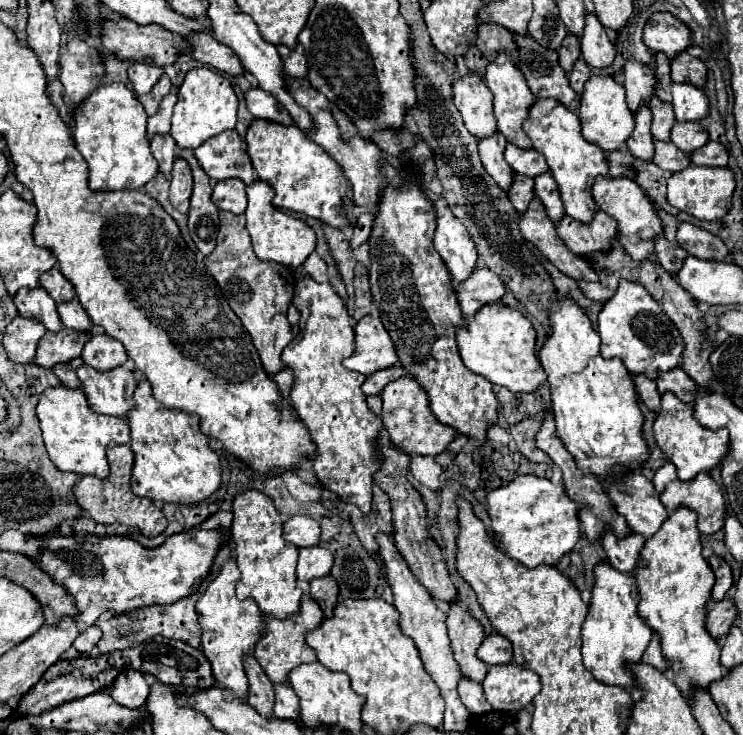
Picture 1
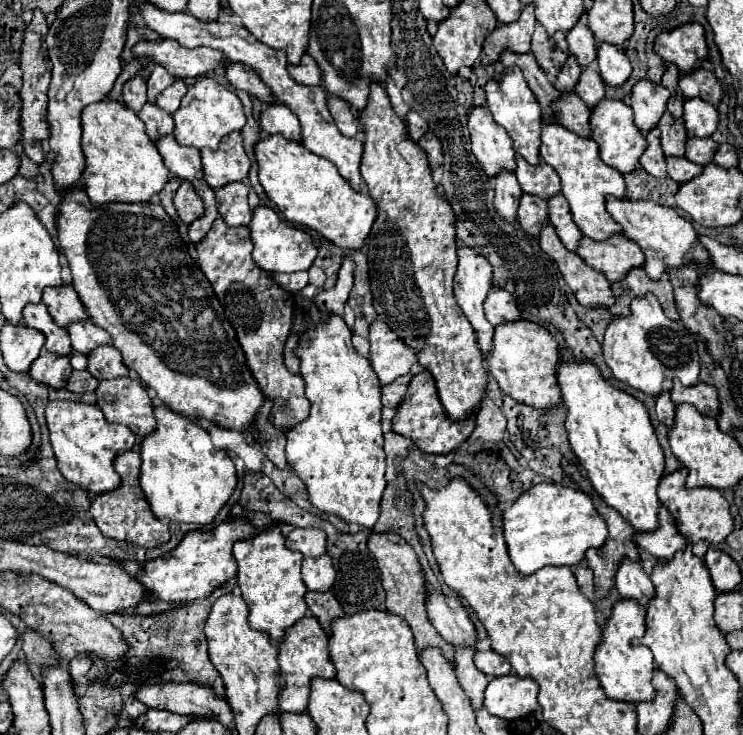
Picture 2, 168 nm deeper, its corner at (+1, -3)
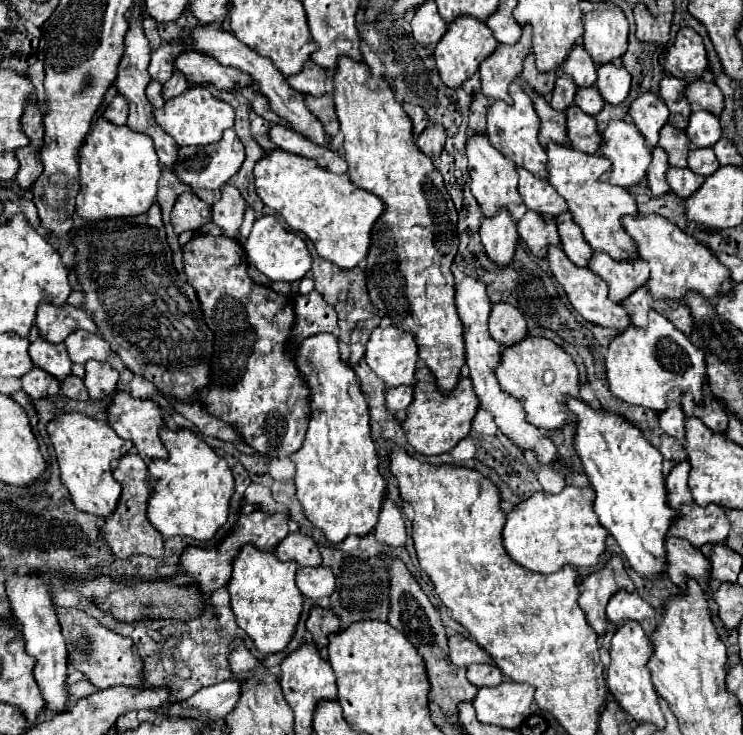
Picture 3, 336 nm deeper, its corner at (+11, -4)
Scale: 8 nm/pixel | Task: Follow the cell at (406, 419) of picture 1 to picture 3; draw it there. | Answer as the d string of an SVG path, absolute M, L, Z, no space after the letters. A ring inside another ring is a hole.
M427 367L417 369L417 385L415 385L415 399L407 409L407 419L403 421L403 429L407 441L415 447L417 453L441 455L451 451L461 439L465 439L471 431L471 421L479 409L479 399L473 391L473 383L469 377L459 377L459 383L453 391L441 393L437 389L435 377Z

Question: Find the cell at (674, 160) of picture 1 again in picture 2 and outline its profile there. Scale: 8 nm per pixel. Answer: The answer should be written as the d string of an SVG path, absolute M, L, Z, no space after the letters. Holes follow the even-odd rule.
M667 156L665 160L667 160L667 174L679 184L695 178L695 174L701 174L701 170L703 170L703 166L689 162L683 156Z

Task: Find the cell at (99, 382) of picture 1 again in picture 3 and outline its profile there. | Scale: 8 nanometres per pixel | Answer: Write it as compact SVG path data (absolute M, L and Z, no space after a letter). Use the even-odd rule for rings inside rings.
M115 393L113 403L109 405L109 425L121 439L133 441L135 449L145 455L147 461L151 459L167 459L167 449L159 437L159 431L165 427L163 411L155 401L149 399L133 399L129 393Z

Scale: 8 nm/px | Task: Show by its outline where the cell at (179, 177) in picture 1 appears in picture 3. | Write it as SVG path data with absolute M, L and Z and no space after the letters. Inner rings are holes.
M185 191L179 195L171 213L171 223L177 235L181 235L183 231L199 231L209 221L211 205L201 201L193 191Z

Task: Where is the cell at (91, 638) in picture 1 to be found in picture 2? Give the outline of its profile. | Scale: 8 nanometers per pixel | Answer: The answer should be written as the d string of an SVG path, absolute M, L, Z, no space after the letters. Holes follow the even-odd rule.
M79 654L79 656L75 656L75 658L69 662L69 674L71 674L71 678L77 682L79 678L87 676L91 664L93 664L91 656L87 656L87 654Z

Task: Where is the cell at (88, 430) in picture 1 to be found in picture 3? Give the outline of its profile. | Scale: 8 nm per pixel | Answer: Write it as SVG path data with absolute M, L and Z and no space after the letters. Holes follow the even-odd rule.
M63 413L47 425L47 433L57 453L61 481L67 487L73 505L79 511L91 513L95 517L109 517L115 511L115 503L119 501L121 485L113 479L111 461L121 459L133 443L121 439L105 421L97 421L93 417L81 413Z

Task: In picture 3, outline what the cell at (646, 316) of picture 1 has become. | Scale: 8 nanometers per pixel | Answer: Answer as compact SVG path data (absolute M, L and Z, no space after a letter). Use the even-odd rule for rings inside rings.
M657 311L649 313L649 325L645 329L633 325L627 327L623 335L617 335L611 341L607 351L607 379L611 393L629 405L641 405L657 413L663 411L659 415L659 425L667 435L675 439L685 437L685 413L679 399L683 397L683 393L691 393L697 403L703 401L705 377L705 351L695 347L687 335L675 329L673 323Z

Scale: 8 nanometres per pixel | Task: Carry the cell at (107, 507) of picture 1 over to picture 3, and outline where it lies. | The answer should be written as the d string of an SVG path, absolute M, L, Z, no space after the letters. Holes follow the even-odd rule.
M129 453L129 455L125 455L125 459L119 461L119 467L113 471L113 475L117 481L121 481L123 495L119 499L117 511L109 519L105 519L105 525L101 527L103 539L109 543L113 555L117 559L127 559L133 555L161 557L163 555L163 537L147 519L147 499L151 497L151 487L147 483L149 481L147 463L137 453Z

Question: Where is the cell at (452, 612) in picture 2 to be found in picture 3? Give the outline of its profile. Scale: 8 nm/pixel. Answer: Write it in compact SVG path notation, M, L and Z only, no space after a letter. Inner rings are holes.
M451 635L449 637L449 657L457 667L469 667L473 663L493 663L491 655L483 651L475 641L471 643L467 637Z

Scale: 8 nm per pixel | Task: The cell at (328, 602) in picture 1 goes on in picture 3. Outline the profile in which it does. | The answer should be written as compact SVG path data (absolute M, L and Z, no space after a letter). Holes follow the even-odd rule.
M315 607L311 609L311 615L307 619L307 629L313 637L313 643L317 645L321 657L327 659L327 637L331 633L339 633L339 619L333 611Z

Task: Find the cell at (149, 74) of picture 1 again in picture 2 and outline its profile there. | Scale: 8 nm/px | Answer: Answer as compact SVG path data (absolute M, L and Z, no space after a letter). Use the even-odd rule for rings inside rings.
M141 74L125 82L123 102L105 98L83 110L83 154L87 162L83 184L95 206L105 202L149 202L171 176L155 144L147 138L143 122L137 118L137 112L147 102L147 82Z

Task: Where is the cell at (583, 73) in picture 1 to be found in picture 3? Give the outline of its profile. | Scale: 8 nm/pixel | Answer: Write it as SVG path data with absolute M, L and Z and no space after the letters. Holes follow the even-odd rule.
M579 87L579 91L577 91L577 99L575 99L575 105L581 107L587 115L595 117L595 115L603 109L605 101L601 99L601 95L599 95L599 91L597 91L595 87Z

